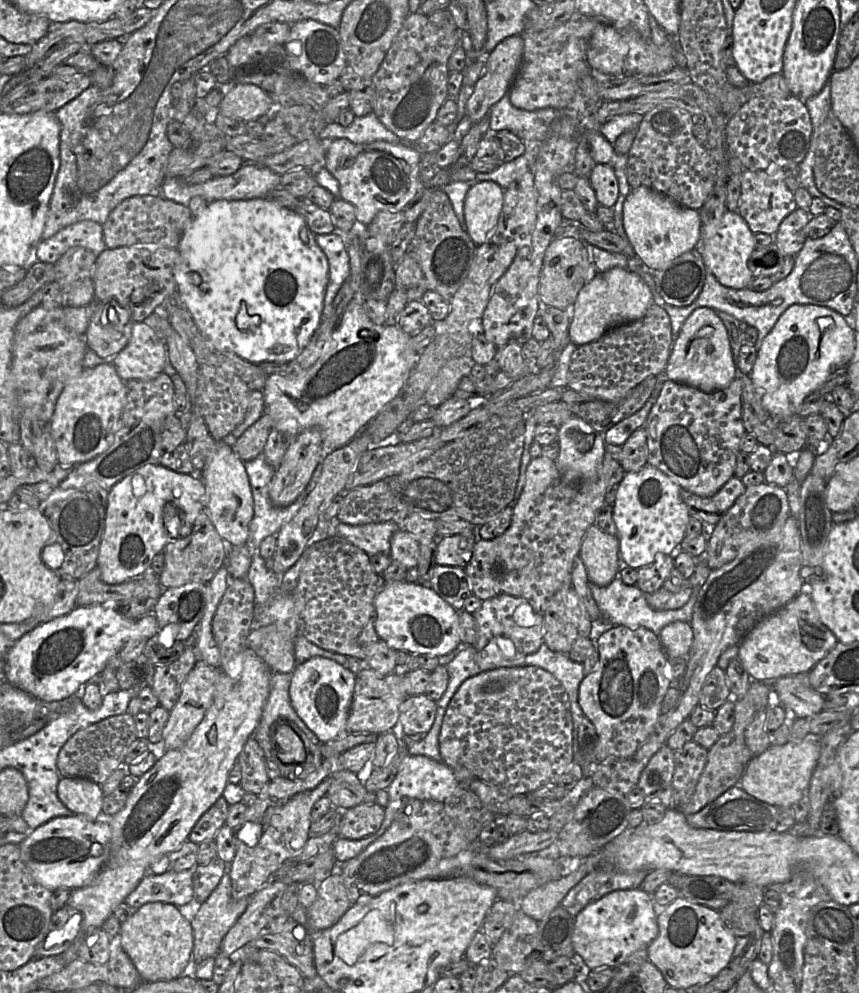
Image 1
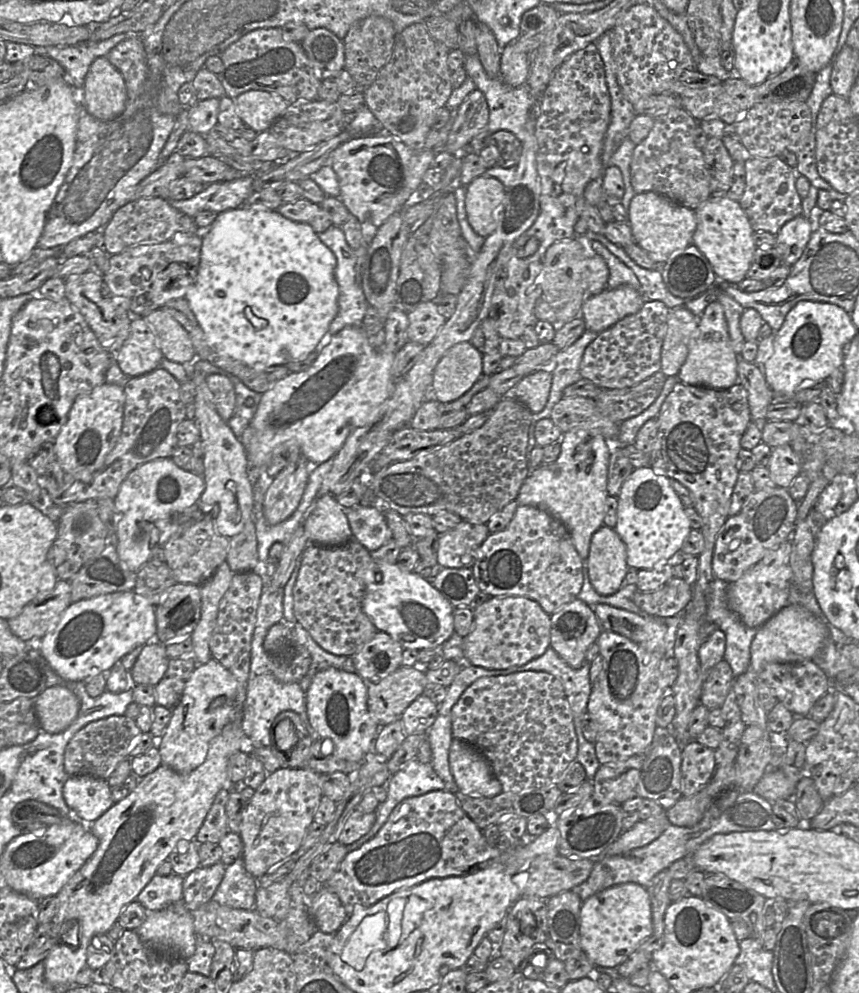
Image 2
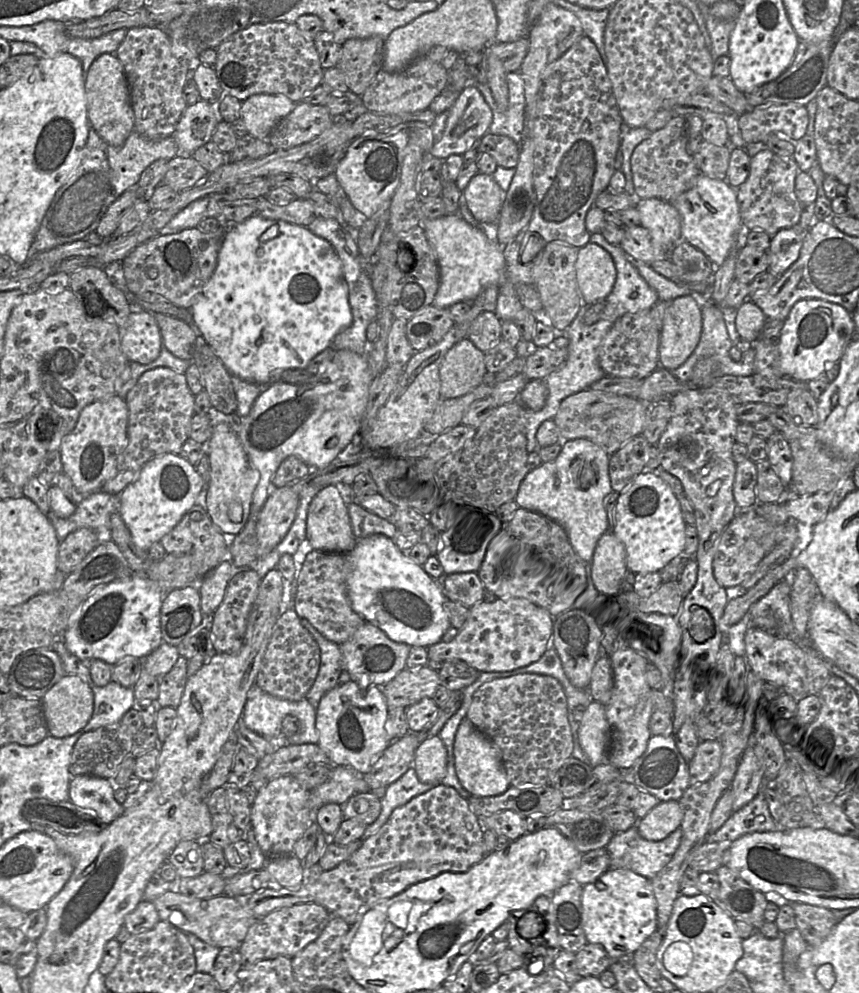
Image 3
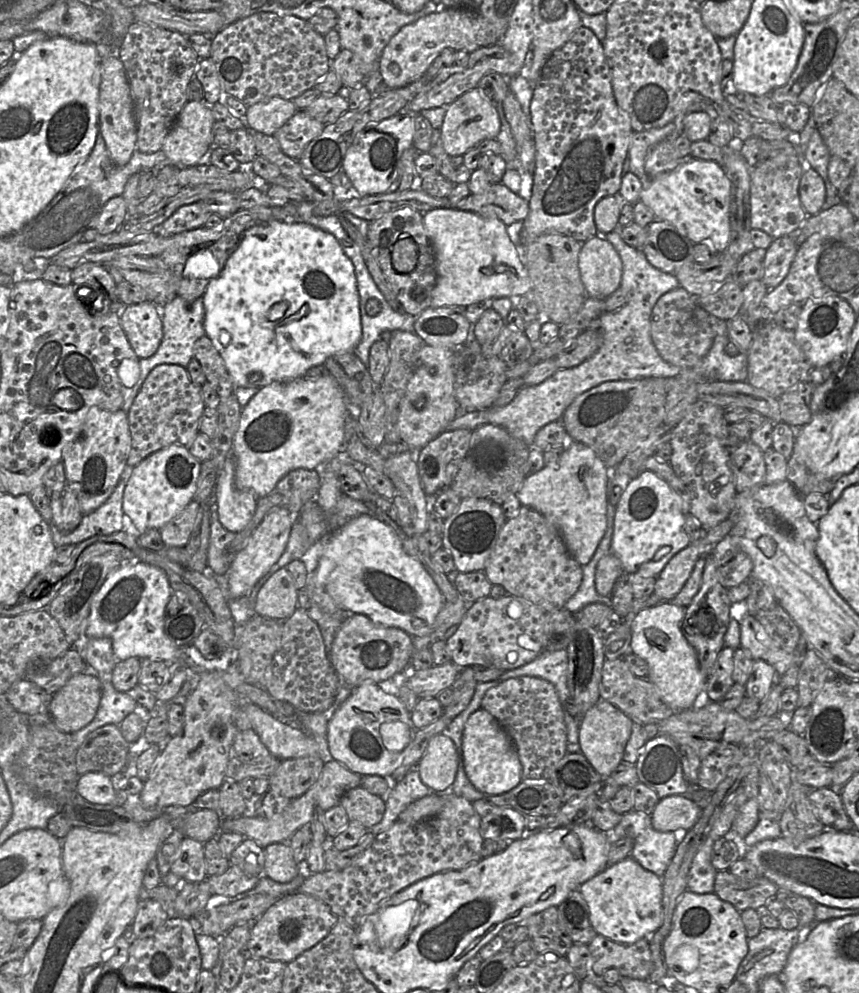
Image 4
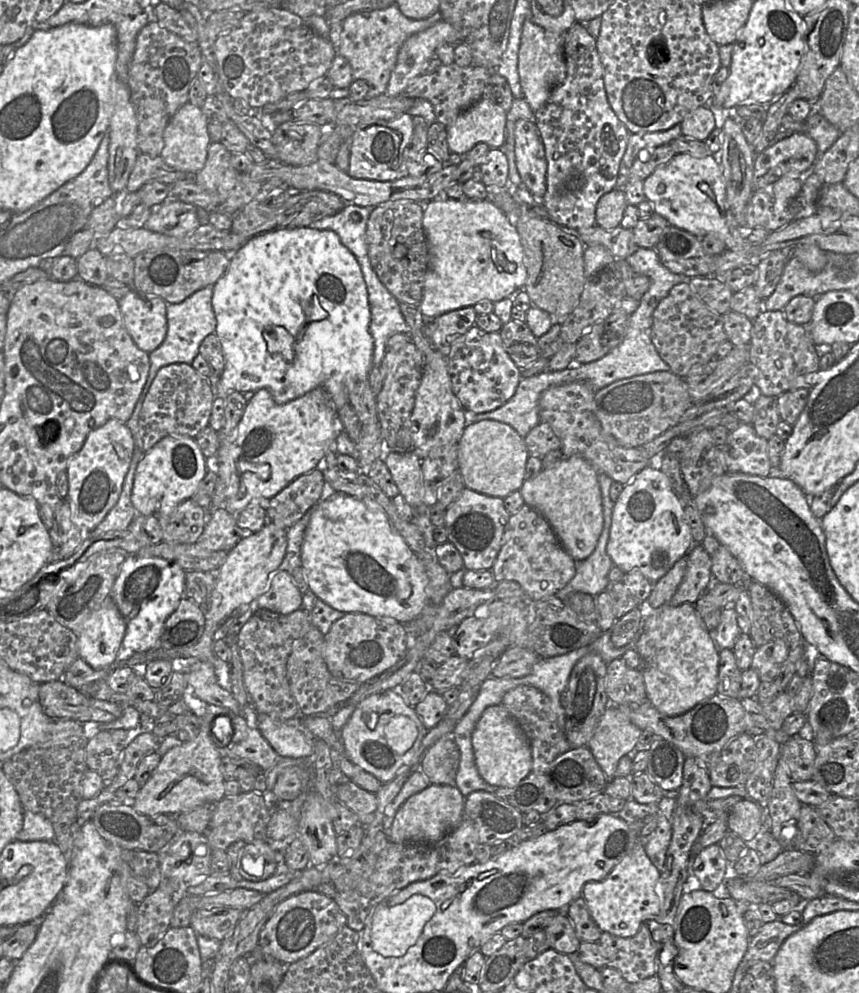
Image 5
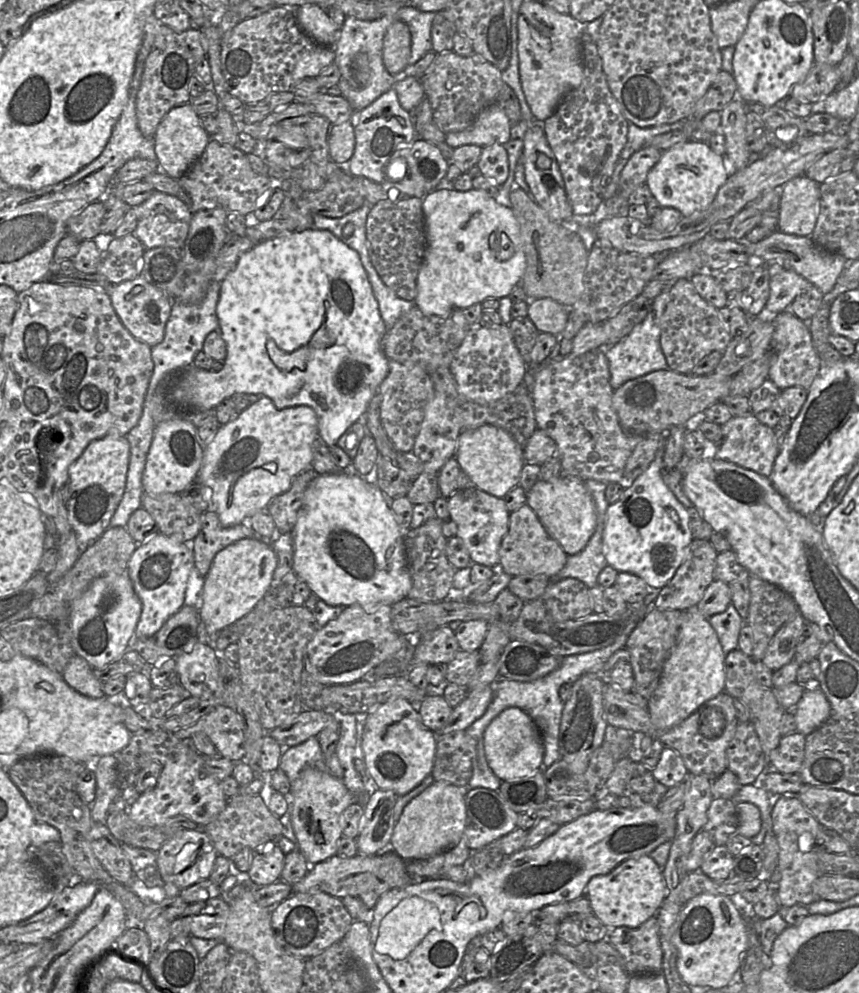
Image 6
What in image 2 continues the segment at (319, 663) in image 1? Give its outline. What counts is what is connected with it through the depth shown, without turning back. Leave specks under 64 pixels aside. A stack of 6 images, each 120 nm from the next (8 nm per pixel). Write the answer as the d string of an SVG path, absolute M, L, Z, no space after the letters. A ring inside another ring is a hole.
M327 668L317 672L312 678L306 695L306 710L312 727L321 736L322 742L339 758L359 762L371 751L381 727L371 717L367 707L367 686L356 673L349 673L338 668Z

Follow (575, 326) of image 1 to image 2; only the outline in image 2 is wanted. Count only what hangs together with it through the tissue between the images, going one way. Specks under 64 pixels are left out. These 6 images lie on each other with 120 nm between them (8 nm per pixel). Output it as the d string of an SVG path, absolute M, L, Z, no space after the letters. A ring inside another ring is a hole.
M621 285L596 295L588 295L580 315L585 321L586 330L601 333L623 318L637 313L646 301L649 300L640 291Z

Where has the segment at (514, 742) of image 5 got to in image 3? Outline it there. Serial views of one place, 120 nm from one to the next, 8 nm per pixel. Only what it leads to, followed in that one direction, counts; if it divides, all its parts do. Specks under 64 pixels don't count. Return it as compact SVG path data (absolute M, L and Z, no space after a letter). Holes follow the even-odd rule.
M466 717L457 729L453 751L455 770L459 782L472 796L496 796L504 793L510 787L499 751L490 739Z

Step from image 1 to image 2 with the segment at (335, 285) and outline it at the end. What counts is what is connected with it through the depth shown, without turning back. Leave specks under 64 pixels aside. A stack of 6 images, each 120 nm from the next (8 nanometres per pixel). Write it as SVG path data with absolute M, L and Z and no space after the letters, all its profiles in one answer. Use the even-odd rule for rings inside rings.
M332 225L326 231L318 233L318 238L333 252L336 257L337 264L334 277L339 288L338 312L332 320L328 331L321 338L313 351L319 356L324 347L326 347L331 341L331 338L340 330L347 326L361 326L365 312L370 304L367 302L361 287L361 274L358 272L356 273L355 251L348 245L342 226L338 227Z

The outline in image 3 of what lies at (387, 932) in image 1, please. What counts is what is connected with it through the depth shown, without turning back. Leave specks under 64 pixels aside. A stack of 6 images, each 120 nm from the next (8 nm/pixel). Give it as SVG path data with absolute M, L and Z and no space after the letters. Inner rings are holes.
M374 904L372 909L365 913L360 928L348 946L347 955L357 965L366 968L371 965L372 959L383 948L383 932L388 922L388 913Z

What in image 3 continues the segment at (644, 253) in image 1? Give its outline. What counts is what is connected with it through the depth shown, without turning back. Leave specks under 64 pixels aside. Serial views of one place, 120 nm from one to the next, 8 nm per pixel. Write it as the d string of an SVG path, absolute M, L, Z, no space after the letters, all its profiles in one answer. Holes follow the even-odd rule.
M659 198L640 199L636 205L641 226L649 230L661 247L673 248L680 240L681 217L671 202Z

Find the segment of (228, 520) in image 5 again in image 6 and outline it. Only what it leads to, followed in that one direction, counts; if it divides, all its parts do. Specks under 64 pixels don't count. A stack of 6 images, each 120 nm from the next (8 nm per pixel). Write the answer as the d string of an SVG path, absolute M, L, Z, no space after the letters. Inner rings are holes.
M208 510L202 515L200 532L192 542L195 567L202 577L207 575L215 556L224 548L241 539L258 537L249 525L250 520L225 527L215 511Z

